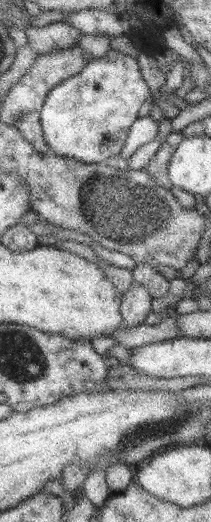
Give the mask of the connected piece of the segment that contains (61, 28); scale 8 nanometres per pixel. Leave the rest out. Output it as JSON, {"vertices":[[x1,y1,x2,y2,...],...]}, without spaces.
{"vertices":[[64,21,47,24,41,29,25,29,24,33,28,39,27,45,30,45,38,55,70,49,84,35,80,29,76,29,74,25,64,23]]}

